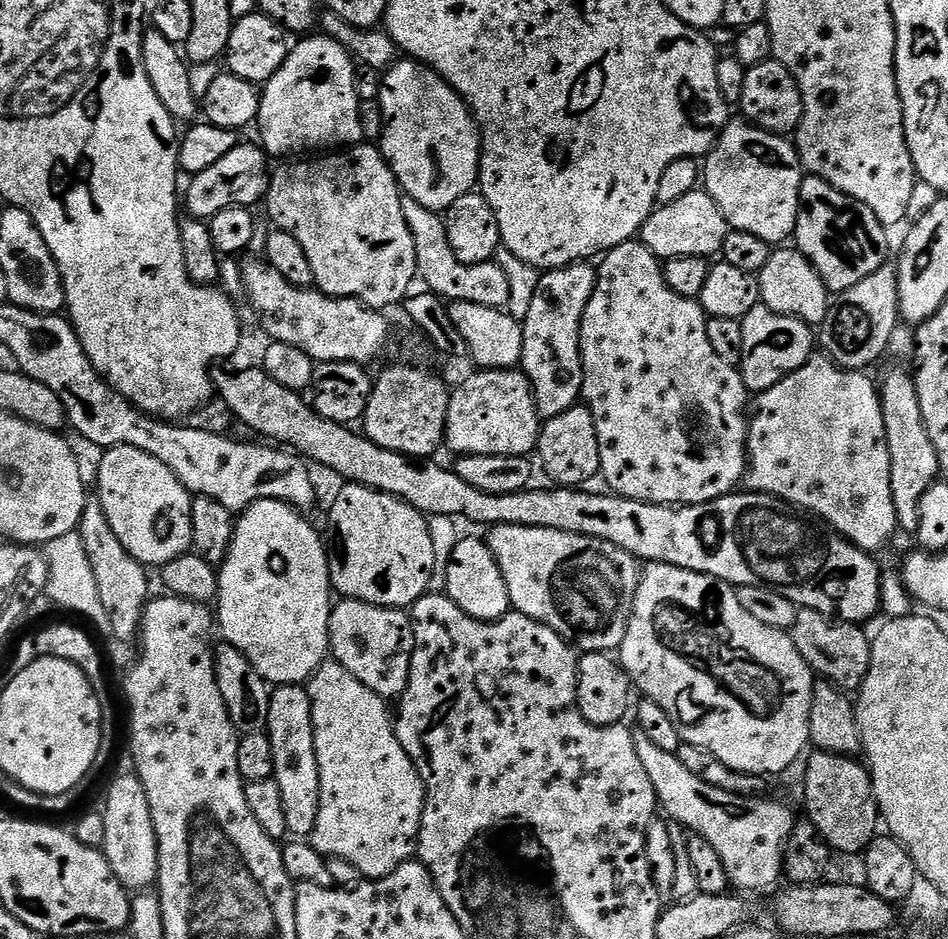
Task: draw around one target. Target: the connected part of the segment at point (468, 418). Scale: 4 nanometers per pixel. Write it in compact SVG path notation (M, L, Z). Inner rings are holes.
M490 368L487 370L473 371L473 376L468 376L461 382L457 388L451 389L448 397L448 417L446 418L446 430L444 431L444 438L447 447L453 448L456 451L457 457L462 456L528 456L535 453L536 443L540 437L540 430L542 427L542 417L540 412L536 409L536 400L532 396L532 387L530 382L524 376L523 371L513 370L511 368Z

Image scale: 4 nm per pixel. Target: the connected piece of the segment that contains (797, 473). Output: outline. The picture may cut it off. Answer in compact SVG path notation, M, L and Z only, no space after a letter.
M813 354L801 368L782 378L770 390L759 393L755 397L754 407L750 412L748 421L748 470L746 473L746 484L751 491L764 492L768 496L776 496L785 500L805 513L819 518L827 524L833 532L839 532L845 540L856 544L863 552L876 554L879 548L888 544L892 535L897 535L898 525L894 514L894 494L890 494L890 450L886 446L886 426L882 418L882 406L880 405L880 394L877 385L860 370L849 370L839 368L827 355Z

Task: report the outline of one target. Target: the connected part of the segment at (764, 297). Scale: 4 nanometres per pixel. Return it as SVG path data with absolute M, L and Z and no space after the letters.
M780 246L773 251L770 262L762 266L760 278L760 303L783 316L793 316L809 326L823 325L830 315L830 293L814 266L800 251L792 246Z

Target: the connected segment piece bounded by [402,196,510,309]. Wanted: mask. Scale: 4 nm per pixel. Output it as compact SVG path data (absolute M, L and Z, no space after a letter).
M404 196L402 214L406 218L406 226L410 226L410 234L414 238L414 254L416 255L416 274L419 283L435 296L445 302L473 303L474 306L490 306L507 309L510 302L510 281L506 273L495 262L487 264L466 264L458 262L458 254L454 254L450 246L450 238L446 234L445 217L441 213L422 206L414 198Z

